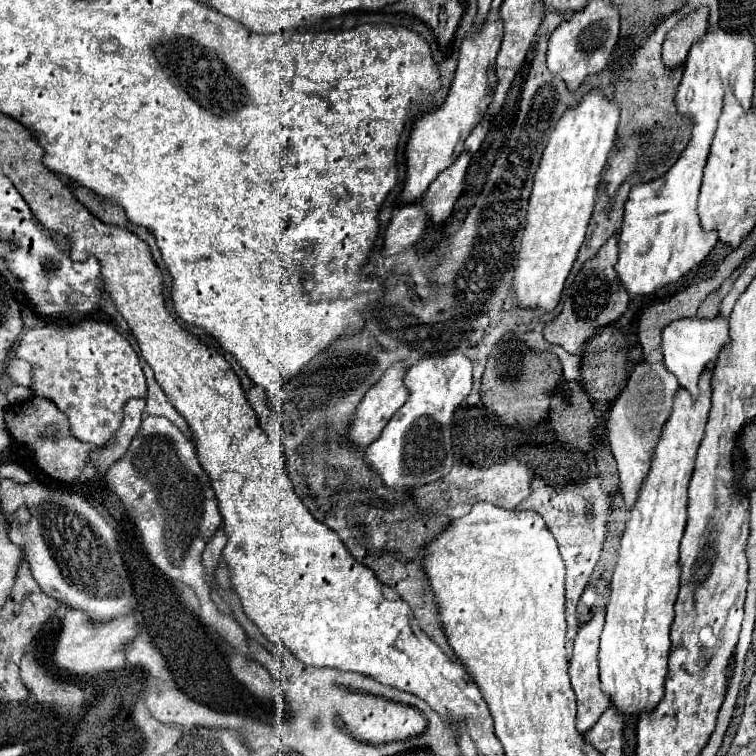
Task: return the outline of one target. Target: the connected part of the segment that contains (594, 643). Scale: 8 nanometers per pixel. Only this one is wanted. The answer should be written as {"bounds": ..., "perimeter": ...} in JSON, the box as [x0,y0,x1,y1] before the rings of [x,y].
{"bounds":[570,609,610,733],"perimeter":[[[598,609],[590,621],[586,621],[574,639],[574,655],[570,659],[570,681],[574,687],[574,693],[578,697],[578,719],[576,719],[576,727],[580,733],[586,733],[598,719],[600,715],[606,711],[606,707],[610,705],[610,695],[602,691],[600,687],[600,675],[598,675],[598,643],[600,643],[600,631],[604,627],[604,609]]]}

